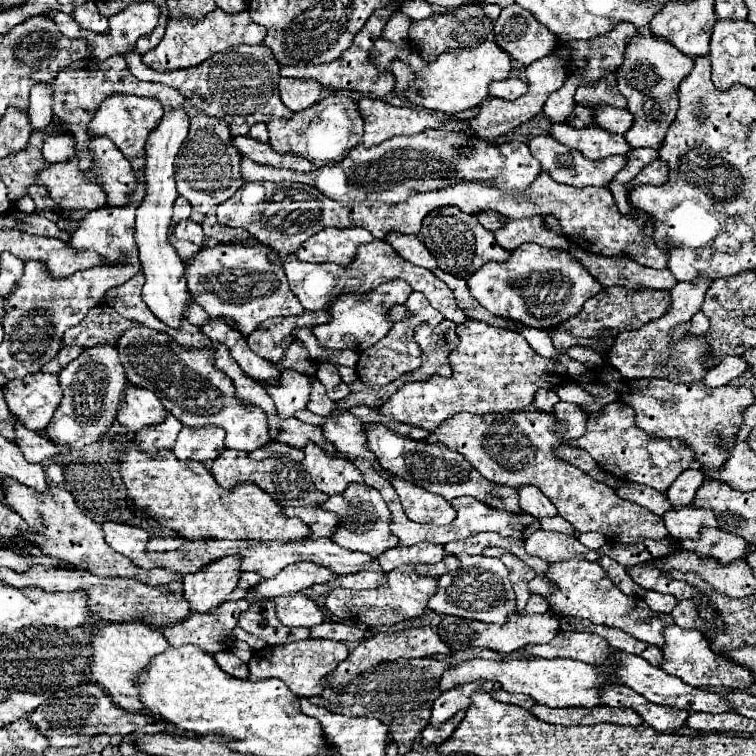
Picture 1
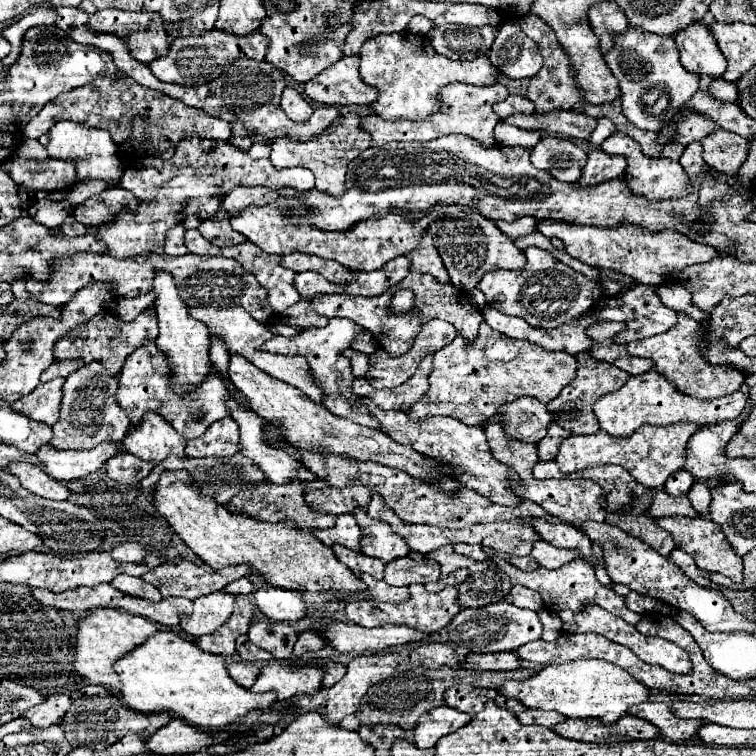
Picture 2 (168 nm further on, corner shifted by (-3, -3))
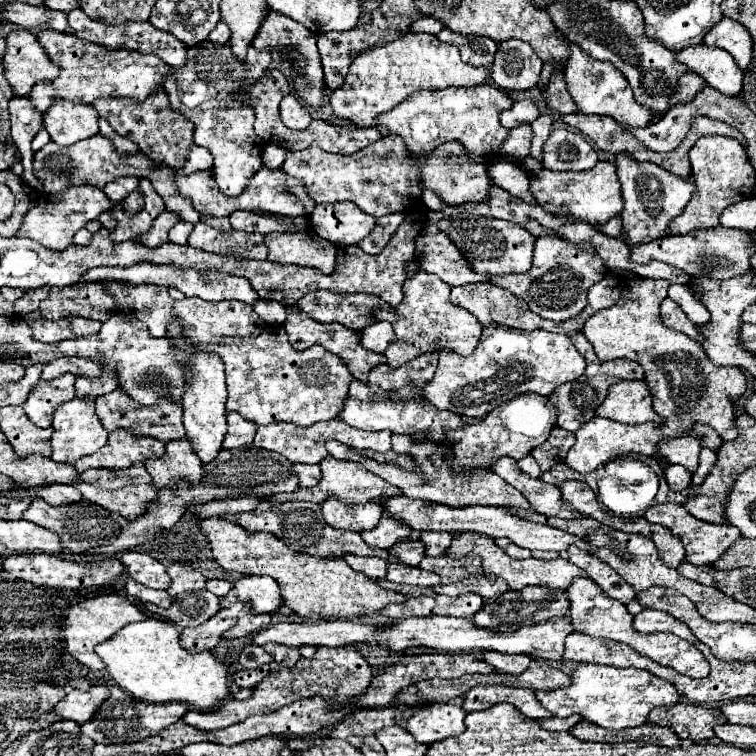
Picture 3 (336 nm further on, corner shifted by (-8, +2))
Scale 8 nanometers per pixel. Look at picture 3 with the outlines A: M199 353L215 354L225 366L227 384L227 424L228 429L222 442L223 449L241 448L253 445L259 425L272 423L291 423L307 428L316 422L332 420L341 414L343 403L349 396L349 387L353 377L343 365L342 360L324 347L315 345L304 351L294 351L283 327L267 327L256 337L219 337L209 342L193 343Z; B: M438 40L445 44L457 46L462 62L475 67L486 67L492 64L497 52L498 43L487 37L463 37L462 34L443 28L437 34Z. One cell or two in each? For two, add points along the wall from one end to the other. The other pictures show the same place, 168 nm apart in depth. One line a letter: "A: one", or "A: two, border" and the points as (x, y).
A: two, border (227, 411), (237, 411), (258, 425)
B: one

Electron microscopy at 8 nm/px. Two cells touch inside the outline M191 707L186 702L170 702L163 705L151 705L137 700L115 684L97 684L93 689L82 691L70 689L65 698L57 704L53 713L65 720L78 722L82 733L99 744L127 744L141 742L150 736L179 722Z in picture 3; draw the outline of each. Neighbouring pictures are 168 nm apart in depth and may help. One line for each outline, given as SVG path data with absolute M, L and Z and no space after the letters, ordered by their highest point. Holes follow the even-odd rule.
M108 684L111 692L109 701L101 704L95 719L81 725L82 733L99 744L127 744L141 742L150 736L159 734L162 730L179 722L185 717L191 707L186 702L170 702L163 705L151 705L143 700L137 700L122 690L120 686Z
M97 684L93 689L82 691L70 689L66 692L65 698L57 704L53 713L58 714L65 720L78 722L82 725L91 722L97 715L97 710L101 709L104 701L109 701L111 692L108 684Z

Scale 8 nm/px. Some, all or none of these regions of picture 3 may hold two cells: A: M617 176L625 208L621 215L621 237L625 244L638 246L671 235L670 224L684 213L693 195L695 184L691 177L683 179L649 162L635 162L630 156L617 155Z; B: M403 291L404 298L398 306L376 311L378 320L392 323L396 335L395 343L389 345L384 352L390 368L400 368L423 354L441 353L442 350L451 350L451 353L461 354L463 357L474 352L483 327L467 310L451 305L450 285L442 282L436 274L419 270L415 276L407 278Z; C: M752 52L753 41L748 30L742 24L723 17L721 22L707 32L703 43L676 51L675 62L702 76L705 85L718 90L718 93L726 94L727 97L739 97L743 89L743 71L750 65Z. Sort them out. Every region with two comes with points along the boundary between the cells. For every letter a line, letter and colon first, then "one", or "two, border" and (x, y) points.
A: one
B: one
C: two, border (703, 43), (714, 48), (724, 49), (743, 70)

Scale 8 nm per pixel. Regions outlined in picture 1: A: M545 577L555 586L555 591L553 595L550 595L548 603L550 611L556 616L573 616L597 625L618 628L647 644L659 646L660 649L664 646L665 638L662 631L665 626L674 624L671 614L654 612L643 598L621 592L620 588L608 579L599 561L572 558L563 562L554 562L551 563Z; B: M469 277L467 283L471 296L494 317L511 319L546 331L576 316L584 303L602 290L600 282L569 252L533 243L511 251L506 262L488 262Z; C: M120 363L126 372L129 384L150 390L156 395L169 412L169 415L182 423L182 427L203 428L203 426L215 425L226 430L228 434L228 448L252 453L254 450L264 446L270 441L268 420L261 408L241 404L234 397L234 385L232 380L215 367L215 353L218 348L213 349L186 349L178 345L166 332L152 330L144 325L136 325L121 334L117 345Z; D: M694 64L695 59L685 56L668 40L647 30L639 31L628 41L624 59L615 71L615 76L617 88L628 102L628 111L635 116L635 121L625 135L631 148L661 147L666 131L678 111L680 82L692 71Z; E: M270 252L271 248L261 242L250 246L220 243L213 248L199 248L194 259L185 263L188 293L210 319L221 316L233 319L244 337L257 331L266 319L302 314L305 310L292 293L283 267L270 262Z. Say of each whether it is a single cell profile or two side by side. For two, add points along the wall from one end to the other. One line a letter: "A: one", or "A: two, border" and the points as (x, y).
A: one
B: one
C: one
D: one
E: one

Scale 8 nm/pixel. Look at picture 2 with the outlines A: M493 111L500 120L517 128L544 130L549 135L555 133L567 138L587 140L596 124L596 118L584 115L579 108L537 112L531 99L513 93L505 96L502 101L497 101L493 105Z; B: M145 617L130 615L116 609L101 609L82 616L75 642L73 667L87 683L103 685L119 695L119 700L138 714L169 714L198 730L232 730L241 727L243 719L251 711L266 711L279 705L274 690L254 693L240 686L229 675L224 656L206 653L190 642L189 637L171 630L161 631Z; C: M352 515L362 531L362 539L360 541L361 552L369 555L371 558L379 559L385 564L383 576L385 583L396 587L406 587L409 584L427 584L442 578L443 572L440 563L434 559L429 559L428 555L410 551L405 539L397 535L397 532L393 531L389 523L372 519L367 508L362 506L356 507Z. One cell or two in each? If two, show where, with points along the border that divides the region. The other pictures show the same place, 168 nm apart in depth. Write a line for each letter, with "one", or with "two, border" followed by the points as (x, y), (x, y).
A: two, border (535, 111), (530, 113), (513, 112), (504, 120)
B: two, border (158, 631), (131, 650), (113, 666), (121, 683), (119, 694)
C: two, border (410, 553), (395, 557), (385, 564)

